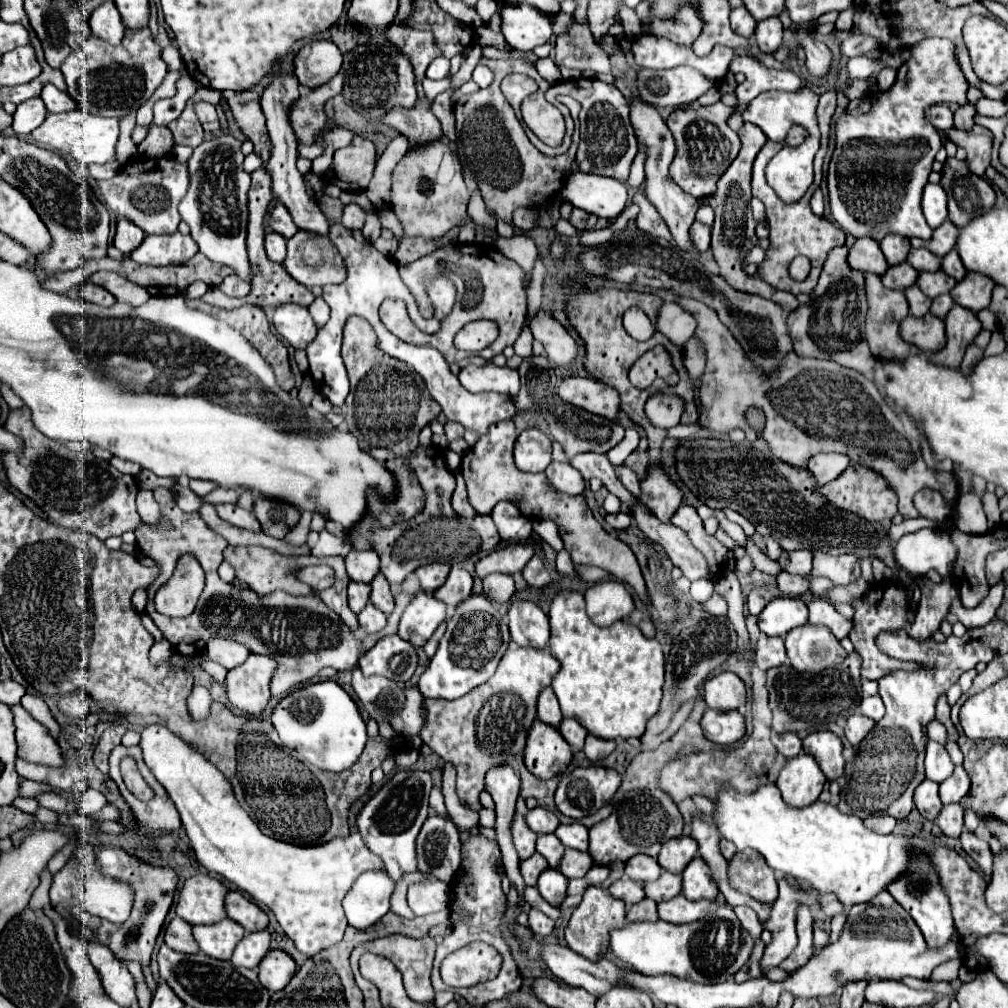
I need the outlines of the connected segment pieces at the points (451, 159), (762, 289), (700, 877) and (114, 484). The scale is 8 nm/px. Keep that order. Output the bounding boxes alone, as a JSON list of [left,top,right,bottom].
[[390,141,470,239],[708,123,798,309],[682,855,718,901],[2,407,142,539]]

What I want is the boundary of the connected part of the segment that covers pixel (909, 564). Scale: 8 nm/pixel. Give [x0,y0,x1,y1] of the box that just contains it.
[894,529,956,579]

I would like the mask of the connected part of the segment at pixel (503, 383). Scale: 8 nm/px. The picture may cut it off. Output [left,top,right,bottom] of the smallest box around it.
[458,363,520,397]

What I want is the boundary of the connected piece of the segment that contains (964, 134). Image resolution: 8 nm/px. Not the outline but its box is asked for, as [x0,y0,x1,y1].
[946,125,992,177]

